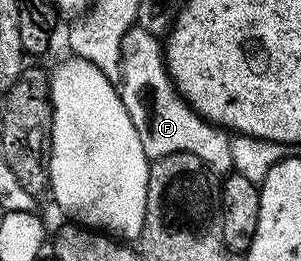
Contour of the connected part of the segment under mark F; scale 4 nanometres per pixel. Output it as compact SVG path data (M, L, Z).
M137 23L122 38L120 53L119 92L131 122L139 133L145 155L154 161L169 153L193 153L211 168L212 174L221 177L229 175L234 170L230 134L203 119L184 102L167 72L158 36L152 35Z

